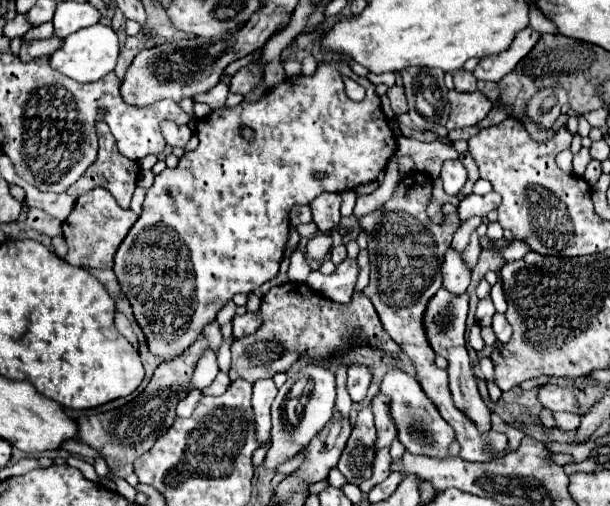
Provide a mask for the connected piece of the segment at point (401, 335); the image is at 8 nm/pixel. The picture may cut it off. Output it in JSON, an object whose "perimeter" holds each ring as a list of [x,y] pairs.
{"perimeter":[[[414,171],[406,179],[410,183],[398,183],[392,197],[380,207],[380,211],[368,213],[358,219],[360,229],[368,233],[368,245],[366,251],[370,255],[370,283],[364,289],[364,295],[372,301],[376,307],[380,321],[386,329],[386,333],[400,345],[400,349],[412,359],[416,369],[416,379],[422,387],[422,391],[430,397],[430,401],[436,405],[444,421],[448,421],[456,433],[456,441],[460,443],[460,457],[466,461],[492,461],[500,455],[504,455],[508,437],[504,433],[478,433],[478,429],[452,405],[452,395],[448,389],[448,373],[444,369],[438,369],[434,363],[436,353],[430,347],[430,341],[424,331],[424,311],[428,301],[436,295],[436,291],[442,287],[440,267],[444,263],[444,253],[452,243],[452,235],[460,227],[457,207],[446,205],[444,207],[444,225],[438,227],[426,217],[426,205],[430,201],[432,193],[432,179],[426,173]]]}

